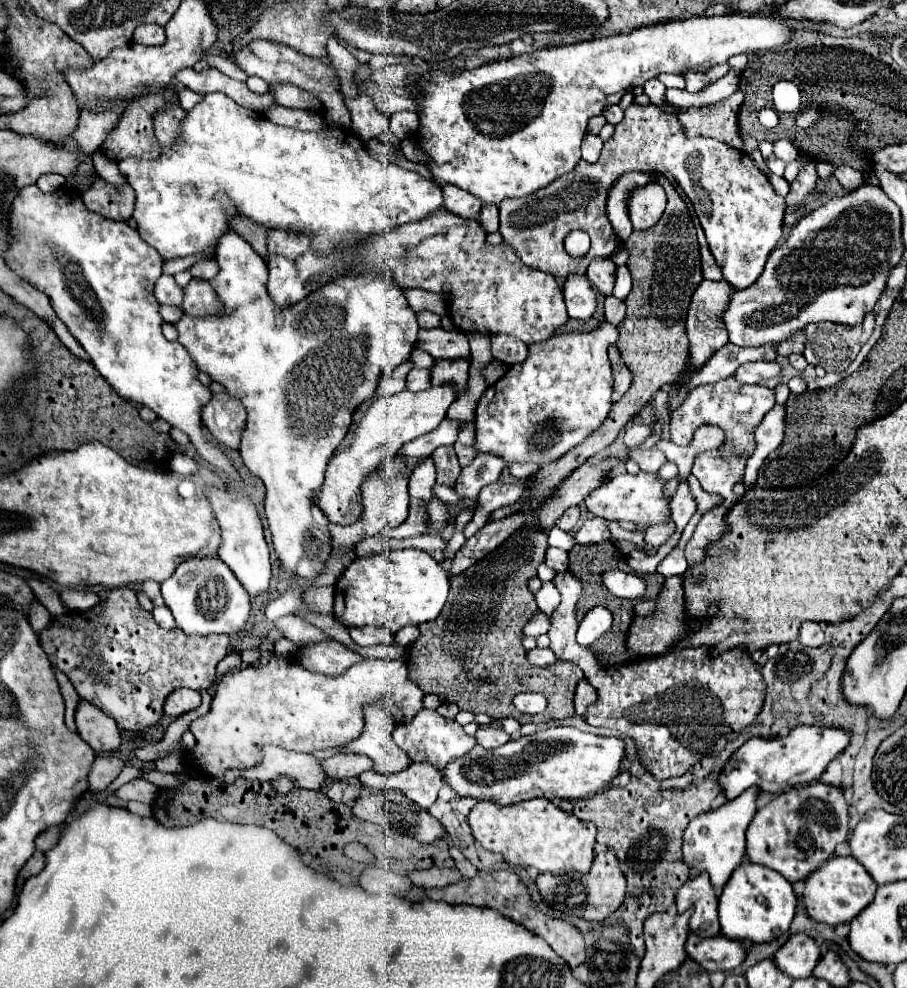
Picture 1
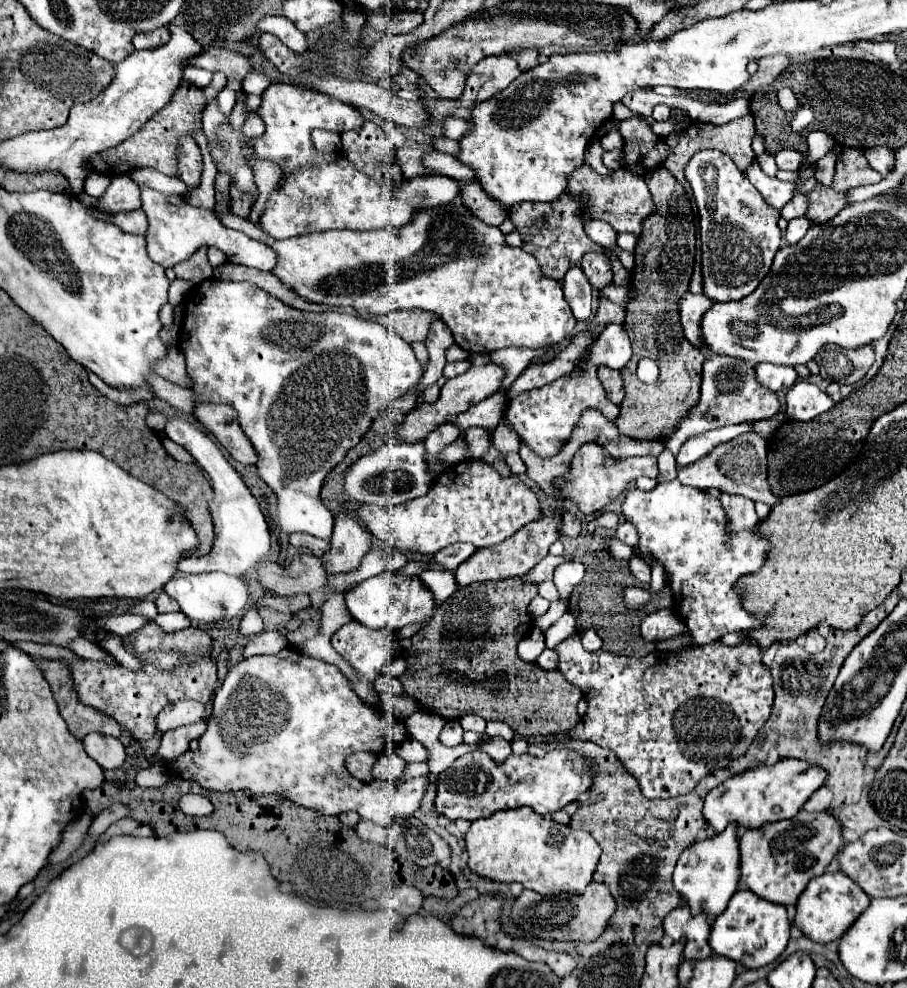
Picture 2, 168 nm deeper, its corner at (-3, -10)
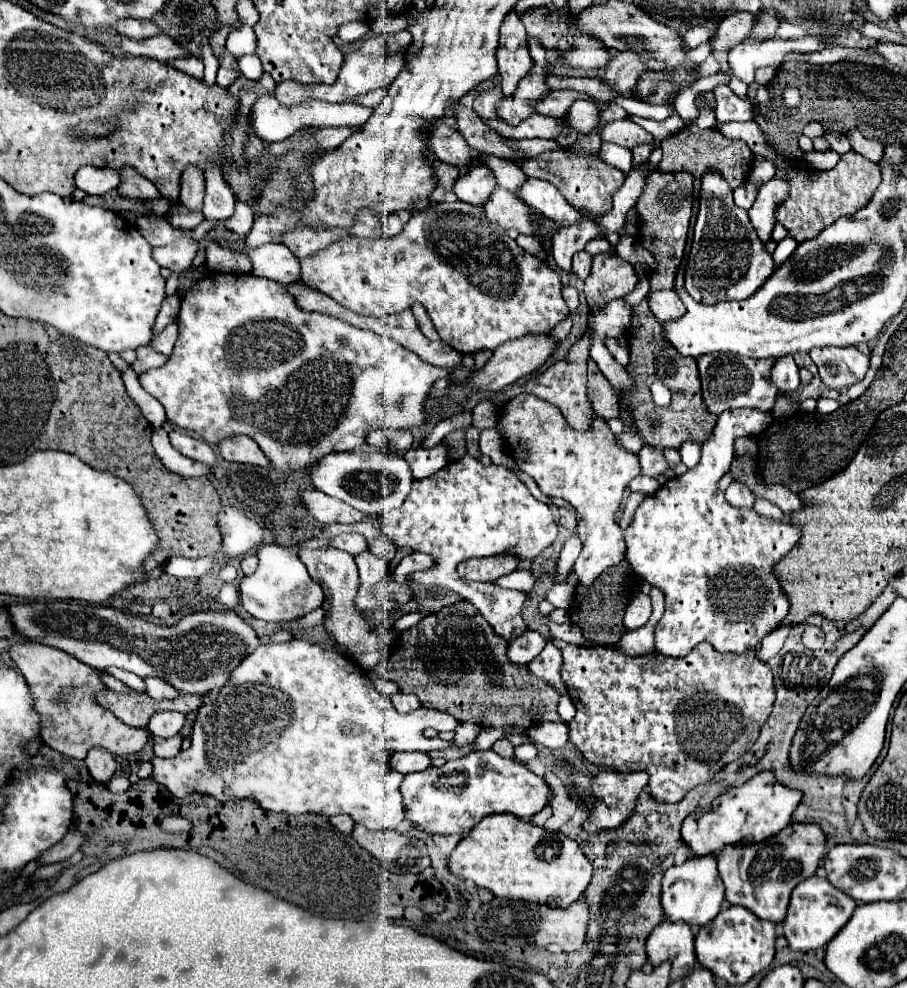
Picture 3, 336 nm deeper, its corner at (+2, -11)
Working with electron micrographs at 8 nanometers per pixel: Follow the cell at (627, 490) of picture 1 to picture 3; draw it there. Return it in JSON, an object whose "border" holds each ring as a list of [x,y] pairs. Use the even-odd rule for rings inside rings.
{"border":[[[735,408],[723,412],[713,436],[703,444],[701,462],[683,476],[665,482],[655,494],[647,496],[633,512],[633,520],[623,532],[625,558],[635,574],[665,594],[665,614],[655,628],[655,650],[659,654],[679,658],[689,654],[699,642],[709,642],[717,652],[743,654],[747,650],[755,650],[789,612],[789,600],[775,576],[775,564],[801,538],[799,528],[793,526],[789,518],[775,520],[759,516],[753,508],[733,508],[717,486],[729,472],[733,440],[739,436],[759,436],[771,422],[773,416],[769,412],[757,412],[757,408]]]}

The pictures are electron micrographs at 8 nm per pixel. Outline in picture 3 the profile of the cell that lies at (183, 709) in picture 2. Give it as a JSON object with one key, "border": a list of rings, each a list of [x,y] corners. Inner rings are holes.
{"border":[[[157,712],[151,716],[147,728],[153,736],[161,736],[161,738],[171,738],[175,734],[181,732],[181,728],[185,726],[185,714],[181,712]]]}

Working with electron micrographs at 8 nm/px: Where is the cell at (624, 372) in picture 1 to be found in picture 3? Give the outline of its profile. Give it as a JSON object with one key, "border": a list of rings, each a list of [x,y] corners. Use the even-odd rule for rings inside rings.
{"border":[[[593,360],[587,362],[587,398],[593,406],[593,410],[597,412],[597,416],[609,420],[609,418],[617,418],[619,416],[619,404],[617,404],[617,394],[613,392],[613,388],[609,386],[609,382],[605,380],[605,376],[599,372],[597,364],[593,364]]]}

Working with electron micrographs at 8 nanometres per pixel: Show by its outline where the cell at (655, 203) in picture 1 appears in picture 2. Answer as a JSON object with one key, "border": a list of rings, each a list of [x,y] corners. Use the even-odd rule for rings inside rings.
{"border":[[[586,163],[572,173],[568,187],[570,193],[584,193],[588,197],[590,205],[586,207],[586,213],[590,213],[592,219],[610,223],[618,233],[638,235],[638,225],[654,213],[654,201],[646,187],[644,177],[636,177],[626,169],[618,169],[612,177],[602,177]]]}

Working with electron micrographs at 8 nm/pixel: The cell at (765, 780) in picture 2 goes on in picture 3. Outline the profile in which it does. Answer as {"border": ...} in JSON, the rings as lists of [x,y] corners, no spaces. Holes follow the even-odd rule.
{"border":[[[761,772],[749,782],[729,788],[707,808],[697,808],[681,824],[681,838],[693,856],[717,854],[727,844],[755,844],[781,832],[801,802],[801,792],[781,786],[771,772]]]}

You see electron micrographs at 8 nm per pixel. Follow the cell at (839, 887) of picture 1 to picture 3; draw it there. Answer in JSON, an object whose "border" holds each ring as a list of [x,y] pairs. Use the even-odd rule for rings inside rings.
{"border":[[[811,876],[809,880],[801,882],[799,886],[795,886],[791,894],[789,910],[783,920],[783,936],[787,938],[789,948],[801,952],[823,948],[845,926],[845,922],[849,922],[855,906],[857,902],[851,896],[843,894],[841,890],[833,888],[829,880]]]}

